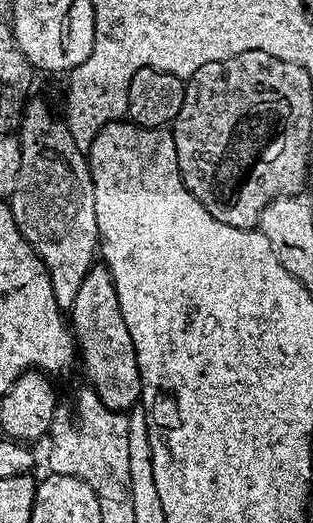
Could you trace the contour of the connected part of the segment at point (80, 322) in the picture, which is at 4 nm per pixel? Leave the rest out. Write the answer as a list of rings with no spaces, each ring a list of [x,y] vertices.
[[[93,262],[86,273],[82,289],[78,289],[78,297],[74,297],[70,308],[70,326],[78,348],[78,363],[88,374],[87,382],[110,410],[128,413],[142,399],[140,370],[130,329],[126,329],[118,305],[116,286],[103,262]]]

